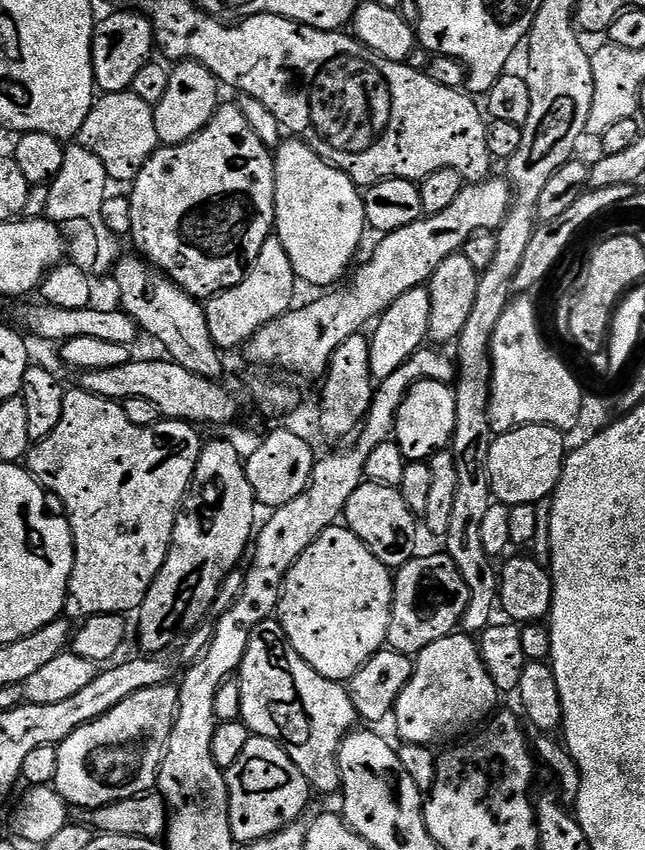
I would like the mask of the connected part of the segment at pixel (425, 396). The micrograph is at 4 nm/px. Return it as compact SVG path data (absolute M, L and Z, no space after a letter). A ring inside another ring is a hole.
M420 380L404 393L404 401L396 415L396 445L409 462L427 462L435 452L443 452L451 445L455 421L455 391L440 380Z

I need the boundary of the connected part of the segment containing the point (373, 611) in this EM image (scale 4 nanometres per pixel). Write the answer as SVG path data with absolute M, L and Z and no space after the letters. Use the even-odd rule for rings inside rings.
M333 526L322 534L318 534L316 541L300 555L298 562L294 562L294 566L286 574L284 588L280 592L280 605L276 607L275 615L279 619L282 630L286 630L286 638L290 638L290 646L294 646L297 654L312 669L318 674L322 674L322 678L326 678L327 680L347 682L352 679L354 674L358 674L358 670L362 670L362 666L366 666L366 662L370 662L370 658L374 654L378 654L387 645L388 631L390 630L390 614L392 613L393 583L394 576L389 568L347 526Z

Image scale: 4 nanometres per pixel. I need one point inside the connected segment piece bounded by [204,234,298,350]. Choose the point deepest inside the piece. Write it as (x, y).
(266, 293)

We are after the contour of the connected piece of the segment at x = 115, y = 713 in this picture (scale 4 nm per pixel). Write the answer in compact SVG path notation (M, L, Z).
M172 682L159 684L150 690L138 690L126 702L118 702L114 710L74 730L56 750L55 790L69 805L77 804L85 810L151 793L179 709L179 687Z

